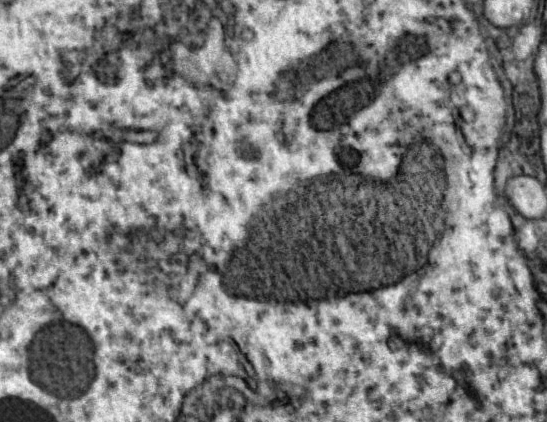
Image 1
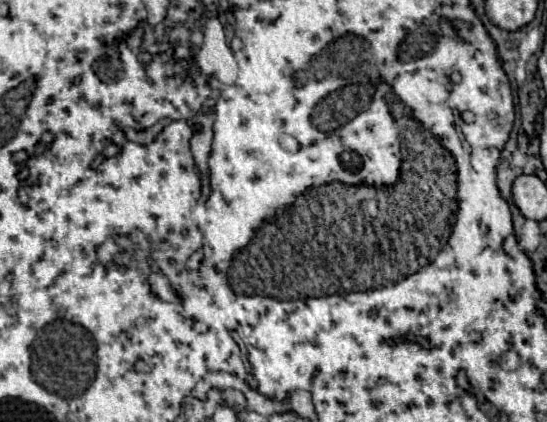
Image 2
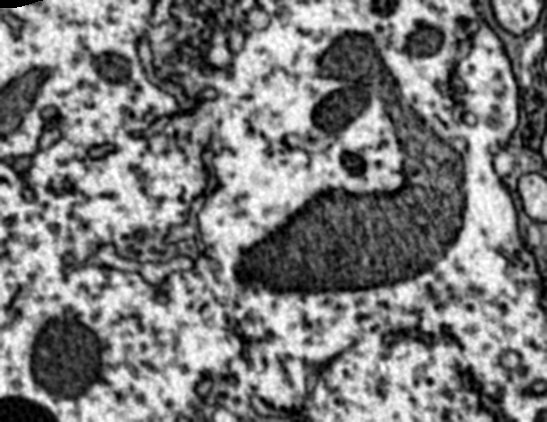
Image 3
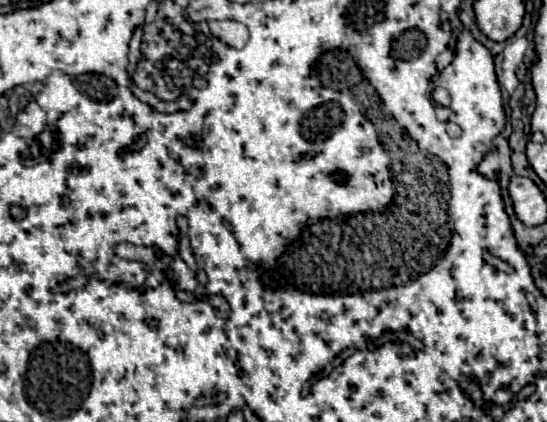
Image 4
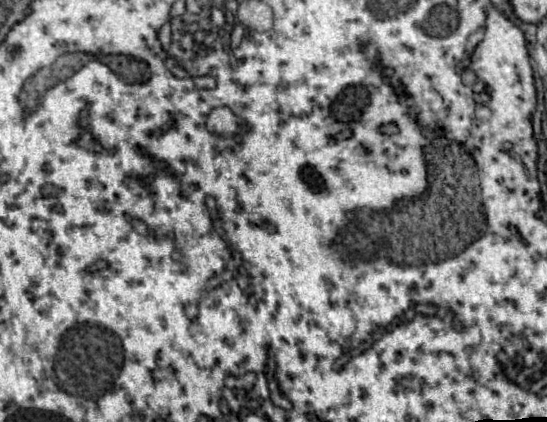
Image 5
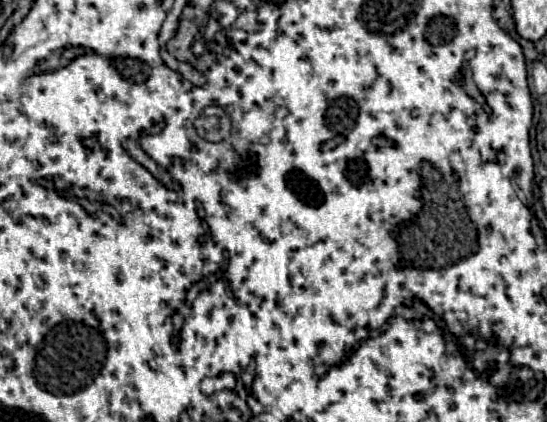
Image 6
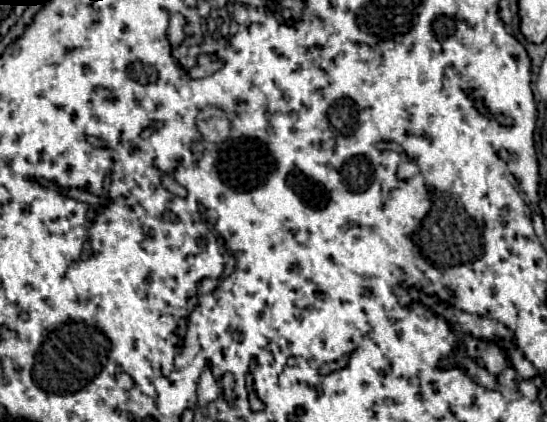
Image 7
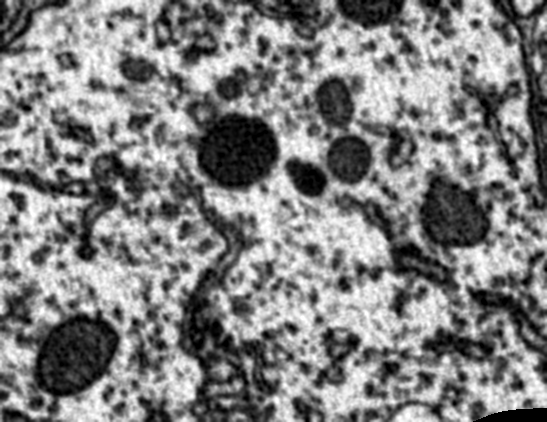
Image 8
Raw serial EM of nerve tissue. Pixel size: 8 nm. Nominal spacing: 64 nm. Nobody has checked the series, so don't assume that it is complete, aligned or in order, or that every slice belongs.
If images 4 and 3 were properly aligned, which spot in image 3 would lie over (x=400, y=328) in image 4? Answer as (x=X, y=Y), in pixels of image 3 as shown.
(x=411, y=320)

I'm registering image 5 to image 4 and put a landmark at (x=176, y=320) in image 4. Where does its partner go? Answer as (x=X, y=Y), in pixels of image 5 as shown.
(x=205, y=301)

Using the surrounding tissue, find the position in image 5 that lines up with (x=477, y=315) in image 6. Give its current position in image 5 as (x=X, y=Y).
(x=494, y=301)

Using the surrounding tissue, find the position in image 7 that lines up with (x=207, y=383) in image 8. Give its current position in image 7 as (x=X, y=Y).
(x=202, y=393)

